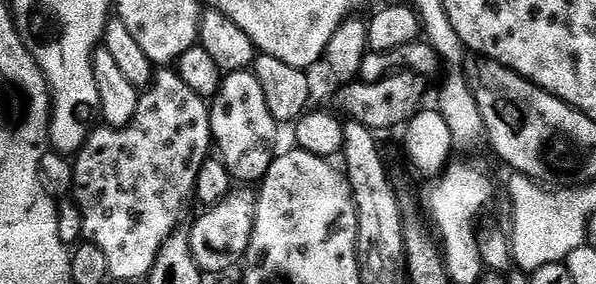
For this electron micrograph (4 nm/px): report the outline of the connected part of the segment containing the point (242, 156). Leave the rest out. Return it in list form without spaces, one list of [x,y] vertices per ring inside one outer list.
[[[254,72],[228,73],[219,85],[219,91],[210,102],[211,107],[211,139],[214,148],[219,149],[218,156],[224,167],[231,172],[232,178],[239,183],[251,183],[247,181],[262,182],[264,175],[275,161],[277,148],[275,140],[279,137],[281,126],[273,119],[269,111],[269,103],[265,103],[265,91],[261,91],[261,83],[257,83]]]

